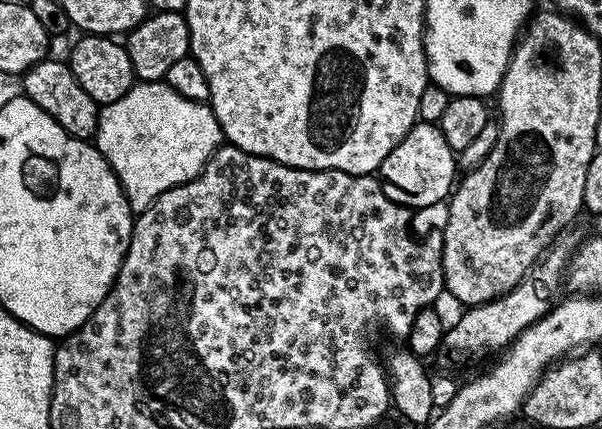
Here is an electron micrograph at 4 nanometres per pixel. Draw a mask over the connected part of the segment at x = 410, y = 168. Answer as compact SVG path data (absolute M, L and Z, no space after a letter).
M418 122L383 158L379 169L379 179L383 194L391 198L391 202L401 204L404 208L416 210L416 208L429 208L446 199L455 187L455 181L459 176L459 160L447 146L447 138L443 138L440 127L437 124Z

